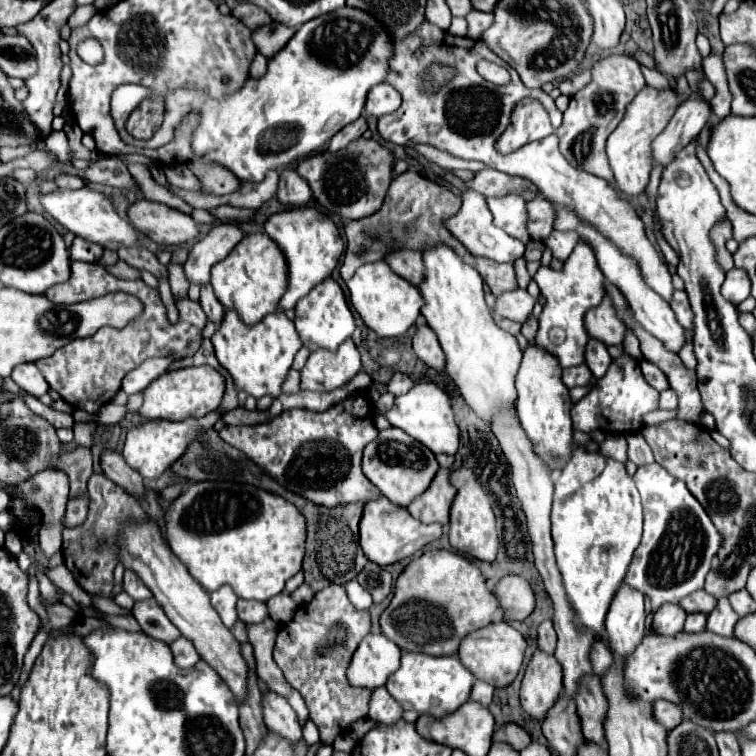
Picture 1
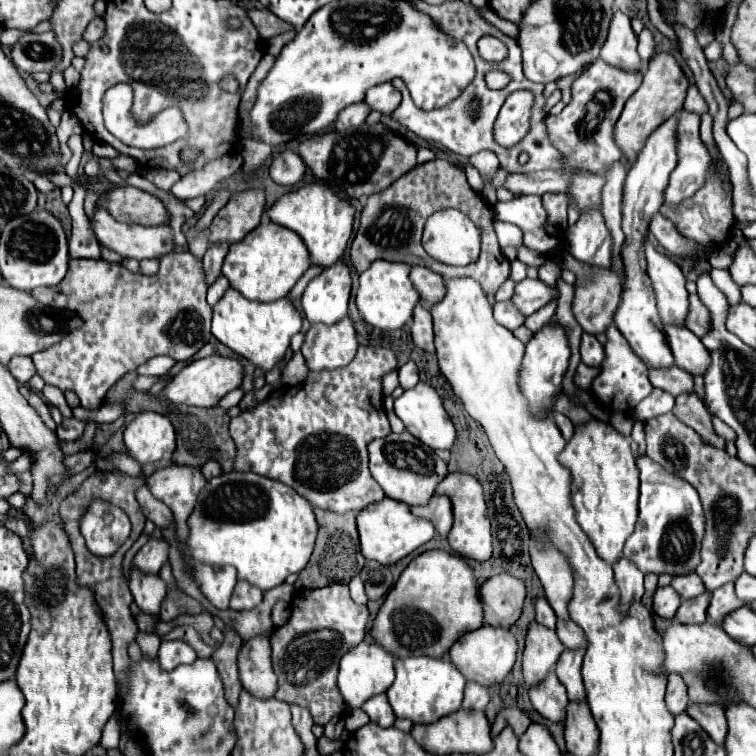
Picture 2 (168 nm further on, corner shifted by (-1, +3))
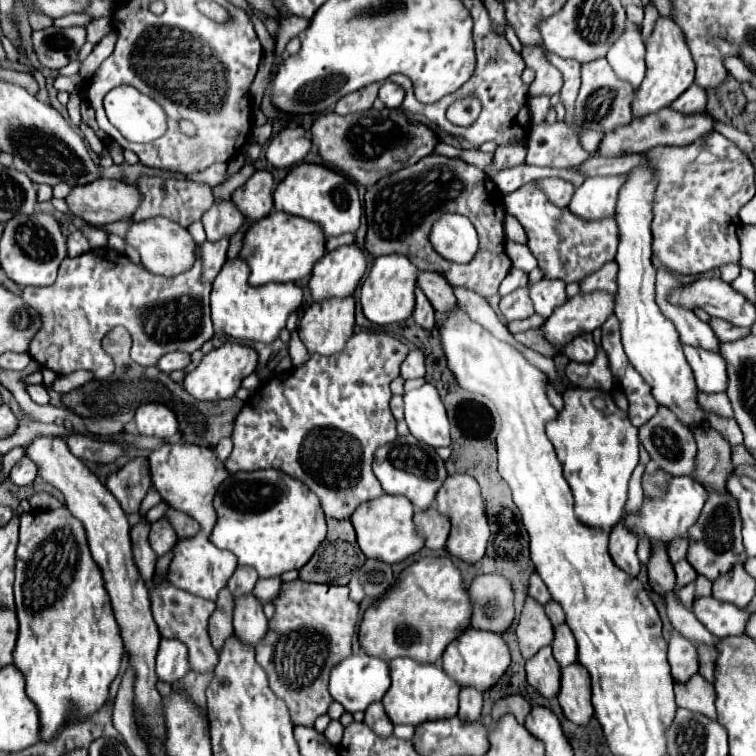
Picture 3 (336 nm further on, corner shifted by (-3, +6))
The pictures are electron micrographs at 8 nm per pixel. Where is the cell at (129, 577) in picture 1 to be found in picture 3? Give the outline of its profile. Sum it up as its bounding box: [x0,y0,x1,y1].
[149,519,177,557]

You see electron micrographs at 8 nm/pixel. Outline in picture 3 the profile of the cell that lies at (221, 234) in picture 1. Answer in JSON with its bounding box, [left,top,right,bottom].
[233,171,273,223]

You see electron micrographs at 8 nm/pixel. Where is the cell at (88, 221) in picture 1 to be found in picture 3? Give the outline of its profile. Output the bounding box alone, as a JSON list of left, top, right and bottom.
[125,217,195,277]

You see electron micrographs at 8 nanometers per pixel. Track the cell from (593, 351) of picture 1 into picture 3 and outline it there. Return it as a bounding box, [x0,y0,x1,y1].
[565,333,597,363]

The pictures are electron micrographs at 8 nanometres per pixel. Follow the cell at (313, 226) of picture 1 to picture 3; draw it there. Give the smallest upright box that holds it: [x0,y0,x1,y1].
[273,163,363,237]

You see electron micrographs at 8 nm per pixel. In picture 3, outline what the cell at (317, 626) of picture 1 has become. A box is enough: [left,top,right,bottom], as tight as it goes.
[257,579,361,727]

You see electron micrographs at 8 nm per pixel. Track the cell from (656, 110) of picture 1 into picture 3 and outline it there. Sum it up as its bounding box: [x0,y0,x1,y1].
[631,19,695,119]

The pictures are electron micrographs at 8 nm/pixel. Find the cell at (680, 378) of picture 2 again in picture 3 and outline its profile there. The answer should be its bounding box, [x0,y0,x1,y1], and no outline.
[697,393,733,417]

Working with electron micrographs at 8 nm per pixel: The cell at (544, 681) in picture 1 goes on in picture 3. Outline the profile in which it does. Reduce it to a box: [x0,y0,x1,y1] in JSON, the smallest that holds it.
[517,597,555,659]

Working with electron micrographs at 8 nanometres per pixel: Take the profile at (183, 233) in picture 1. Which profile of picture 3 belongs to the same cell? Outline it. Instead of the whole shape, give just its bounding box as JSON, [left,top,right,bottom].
[67,177,141,225]

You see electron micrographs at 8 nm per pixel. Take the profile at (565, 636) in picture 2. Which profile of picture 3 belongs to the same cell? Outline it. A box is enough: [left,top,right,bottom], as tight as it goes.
[545,601,565,627]

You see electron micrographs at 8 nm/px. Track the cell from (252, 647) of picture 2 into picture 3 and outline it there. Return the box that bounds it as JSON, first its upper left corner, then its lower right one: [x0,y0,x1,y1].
[233,597,269,647]

